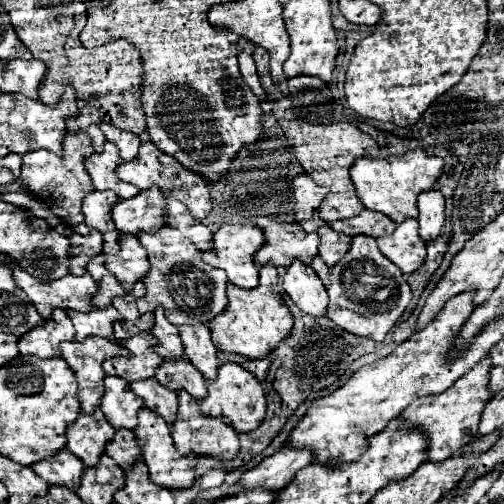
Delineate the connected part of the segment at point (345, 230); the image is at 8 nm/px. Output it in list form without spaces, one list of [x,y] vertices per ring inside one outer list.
[[[364,208],[364,212],[360,212],[358,216],[352,216],[350,220],[336,220],[334,224],[330,224],[330,228],[348,236],[368,234],[372,238],[378,238],[378,236],[392,234],[396,224],[388,216]]]

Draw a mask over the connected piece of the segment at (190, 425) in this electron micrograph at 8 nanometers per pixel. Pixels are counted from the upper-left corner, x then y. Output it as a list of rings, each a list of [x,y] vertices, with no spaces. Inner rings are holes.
[[[178,392],[178,416],[174,424],[170,424],[170,432],[174,438],[174,446],[182,456],[188,454],[206,454],[206,456],[220,456],[222,460],[230,460],[236,456],[240,442],[234,428],[224,424],[218,418],[204,416],[198,408],[198,402],[188,392]]]

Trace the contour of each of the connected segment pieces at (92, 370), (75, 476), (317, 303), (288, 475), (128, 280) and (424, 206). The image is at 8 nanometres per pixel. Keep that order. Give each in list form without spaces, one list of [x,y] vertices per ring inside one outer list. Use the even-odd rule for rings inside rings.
[[[88,336],[84,342],[72,340],[60,344],[60,358],[66,360],[66,364],[78,378],[80,412],[94,412],[94,408],[100,404],[104,392],[102,380],[106,376],[102,362],[120,354],[126,356],[126,348],[98,336]]]
[[[68,450],[56,452],[54,456],[48,456],[46,460],[38,460],[30,466],[36,476],[46,480],[48,484],[56,486],[66,486],[70,490],[76,490],[80,484],[80,476],[84,472],[82,460],[74,456]]]
[[[294,260],[284,274],[284,290],[302,312],[310,316],[326,314],[328,294],[322,280],[318,280],[310,264],[302,264],[302,260]]]
[[[282,448],[274,456],[264,458],[258,466],[244,470],[242,478],[234,484],[232,492],[240,492],[246,488],[270,488],[280,490],[284,488],[298,470],[310,464],[310,452],[304,448]]]
[[[126,234],[120,236],[122,240],[118,240],[118,244],[122,244],[122,248],[116,254],[102,252],[100,256],[104,258],[106,270],[118,278],[124,290],[130,290],[130,284],[144,278],[144,274],[150,270],[150,264],[146,250],[140,246],[136,236],[126,236]]]
[[[440,190],[422,192],[418,196],[418,222],[420,222],[420,238],[422,240],[434,240],[442,234],[444,226],[444,196]]]

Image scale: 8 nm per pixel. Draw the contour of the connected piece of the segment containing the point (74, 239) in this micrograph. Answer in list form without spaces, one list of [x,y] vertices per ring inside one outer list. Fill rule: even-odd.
[[[90,232],[88,236],[72,234],[70,236],[70,264],[68,272],[74,276],[82,276],[86,272],[86,264],[92,256],[102,252],[102,234]]]

